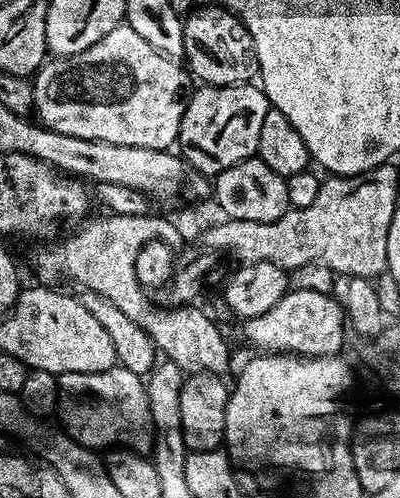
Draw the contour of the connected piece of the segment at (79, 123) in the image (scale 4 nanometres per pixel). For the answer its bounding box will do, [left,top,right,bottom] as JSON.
[33,22,189,152]

